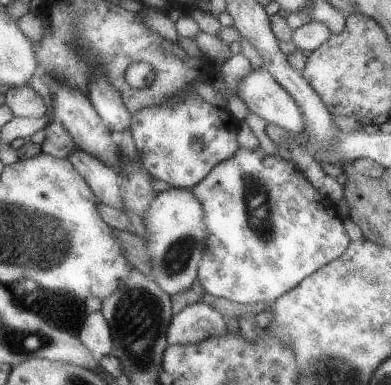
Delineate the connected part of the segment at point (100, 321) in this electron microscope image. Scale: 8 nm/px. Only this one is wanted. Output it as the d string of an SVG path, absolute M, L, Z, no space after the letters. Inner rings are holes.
M101 311L90 313L83 322L81 331L78 332L81 343L100 359L113 354L114 339L111 335L110 325L103 317Z

